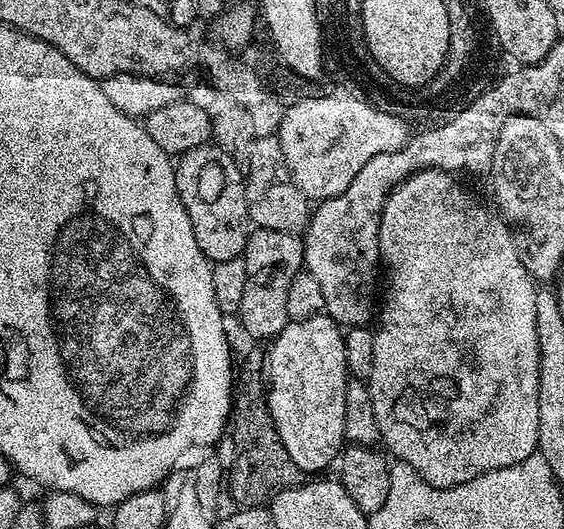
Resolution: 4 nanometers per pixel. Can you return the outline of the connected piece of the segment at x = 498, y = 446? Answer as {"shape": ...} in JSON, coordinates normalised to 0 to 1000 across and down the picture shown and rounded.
{"shape":[[[736,323],[718,346],[707,346],[693,361],[683,382],[676,403],[674,478],[684,531],[688,524],[688,552],[677,558],[681,590],[672,590],[674,620],[668,616],[663,626],[663,698],[649,720],[686,858],[697,870],[727,879],[771,921],[826,917],[826,909],[840,909],[840,902],[855,902],[855,894],[918,879],[918,871],[933,871],[933,864],[954,851],[954,543],[926,497],[906,431],[871,389],[849,384],[809,338],[814,336],[798,323]]]}

